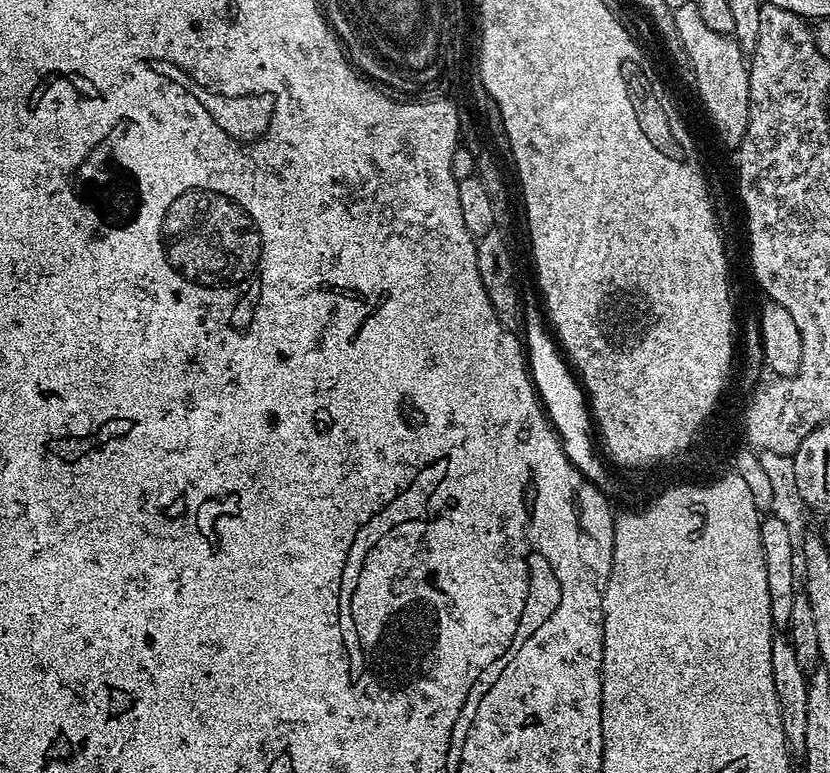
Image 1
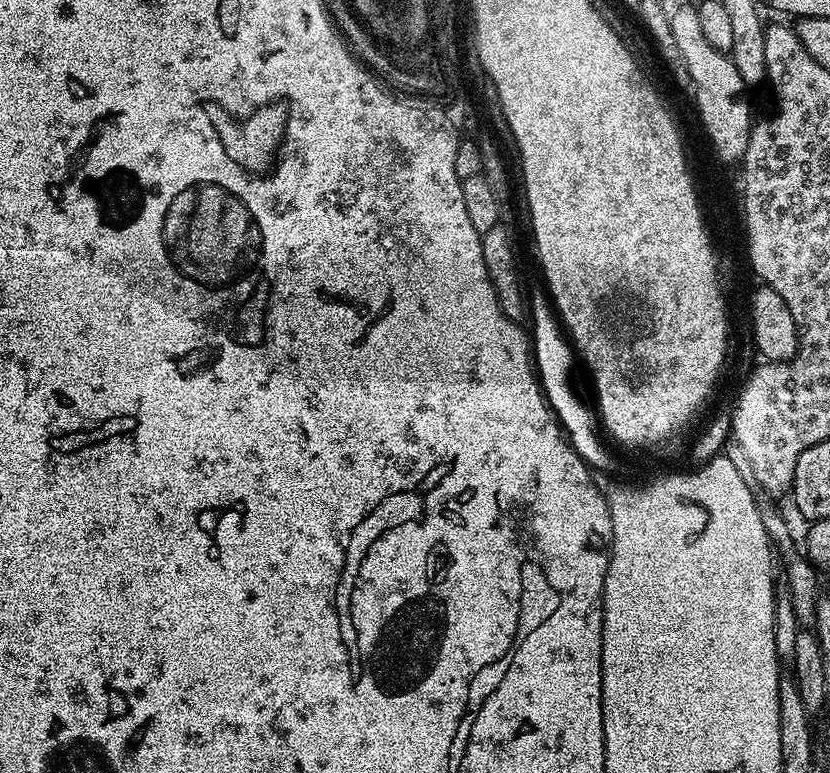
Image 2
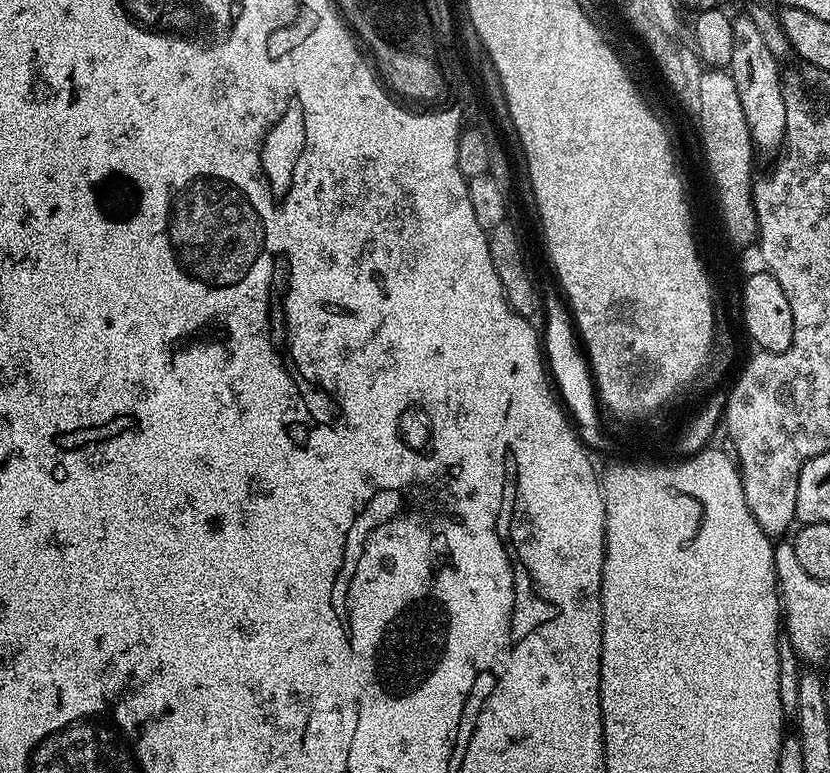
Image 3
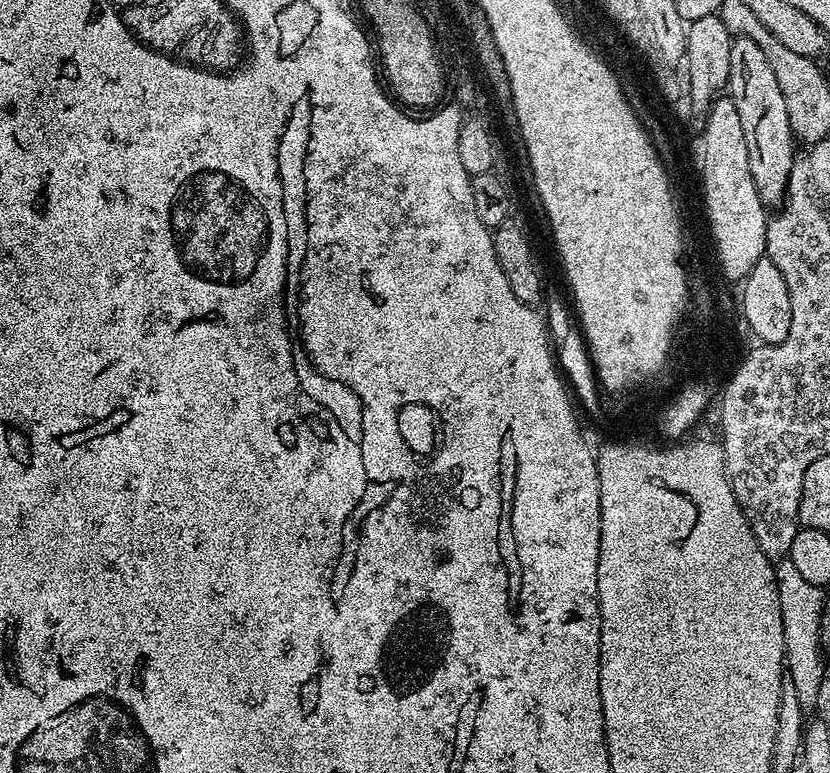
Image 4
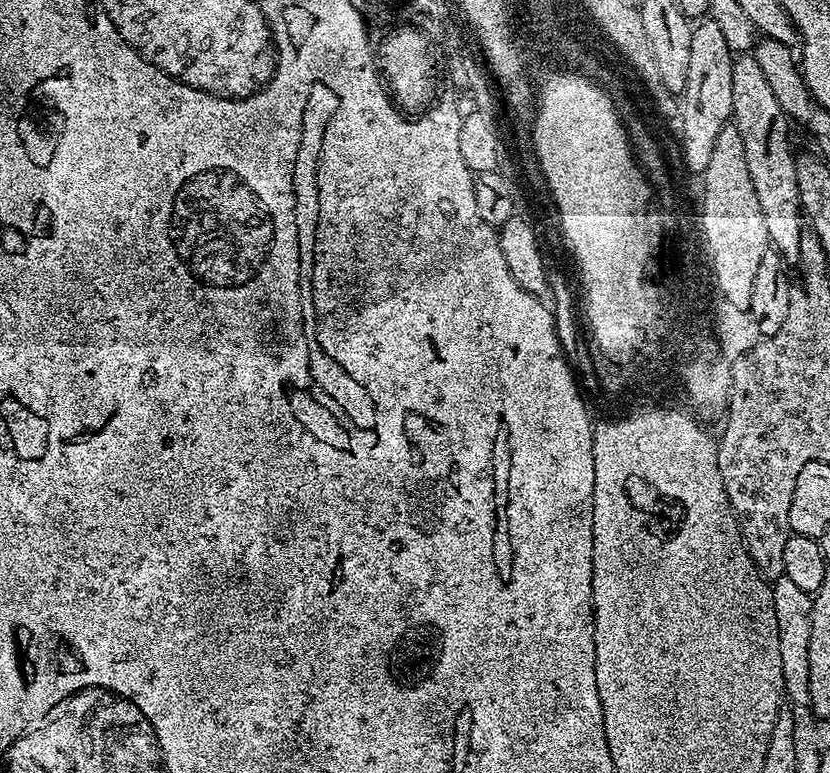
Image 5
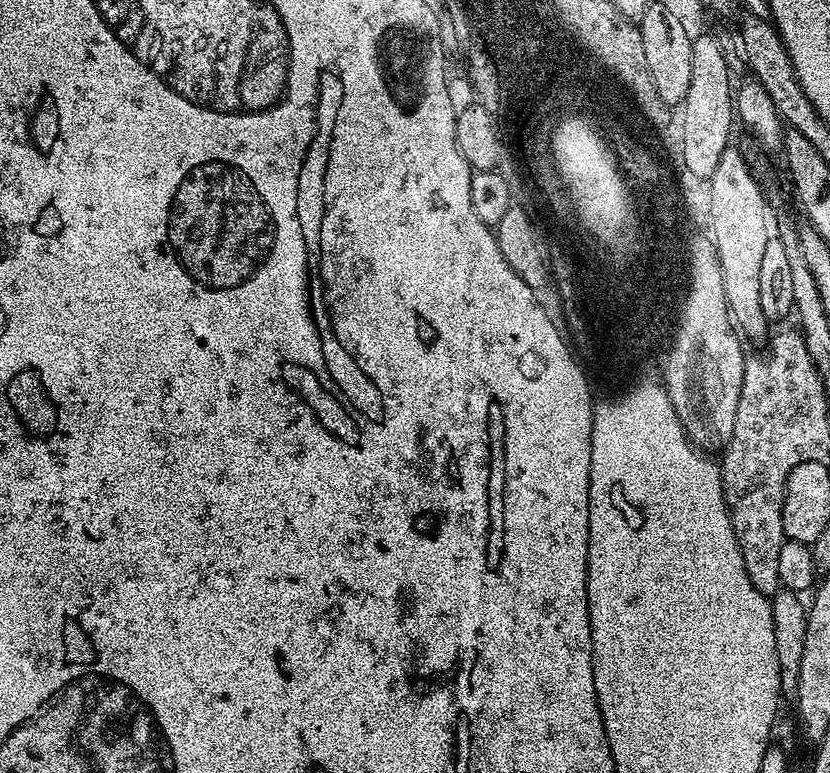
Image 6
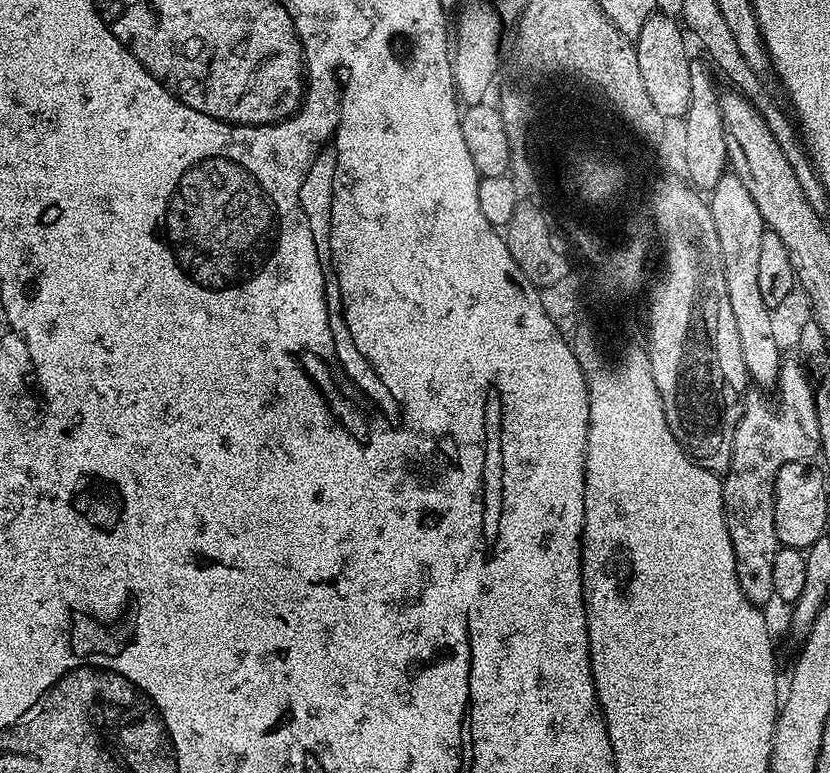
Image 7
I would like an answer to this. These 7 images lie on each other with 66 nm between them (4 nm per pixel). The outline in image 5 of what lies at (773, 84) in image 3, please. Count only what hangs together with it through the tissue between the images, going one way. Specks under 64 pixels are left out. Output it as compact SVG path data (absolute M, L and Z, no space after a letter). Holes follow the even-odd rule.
M740 54L733 59L734 98L731 123L742 134L742 146L746 146L746 167L750 170L750 182L754 182L754 194L758 194L758 206L762 206L762 218L766 218L766 230L771 247L779 252L785 262L792 262L800 255L800 220L802 211L798 194L798 178L795 177L797 153L792 153L792 140L788 137L790 121L778 106L769 80L751 54Z

